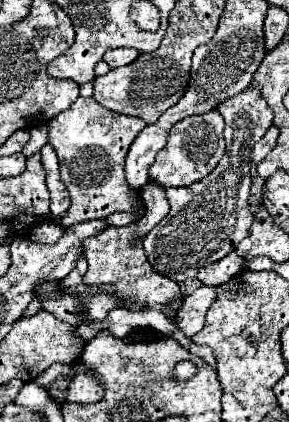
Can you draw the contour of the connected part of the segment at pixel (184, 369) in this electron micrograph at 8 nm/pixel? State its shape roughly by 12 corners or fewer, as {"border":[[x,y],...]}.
{"border":[[180,362],[174,370],[176,380],[188,380],[196,374],[192,362]]}

